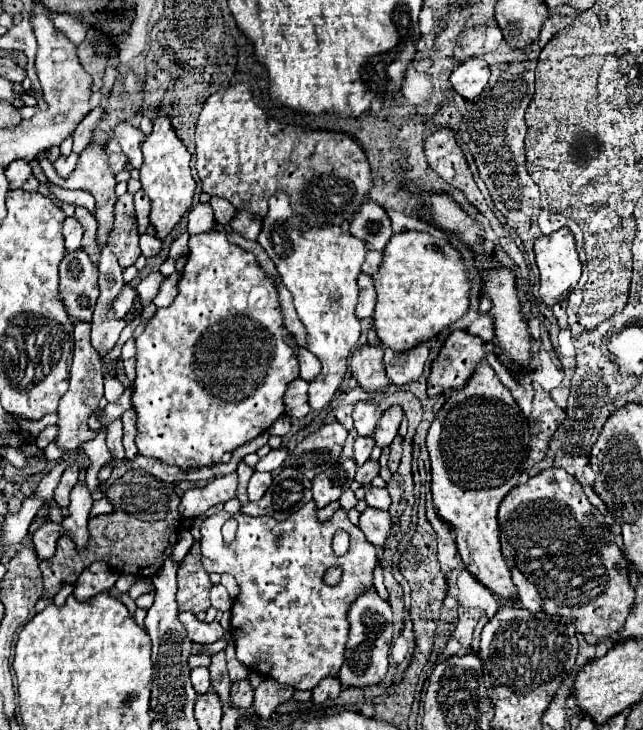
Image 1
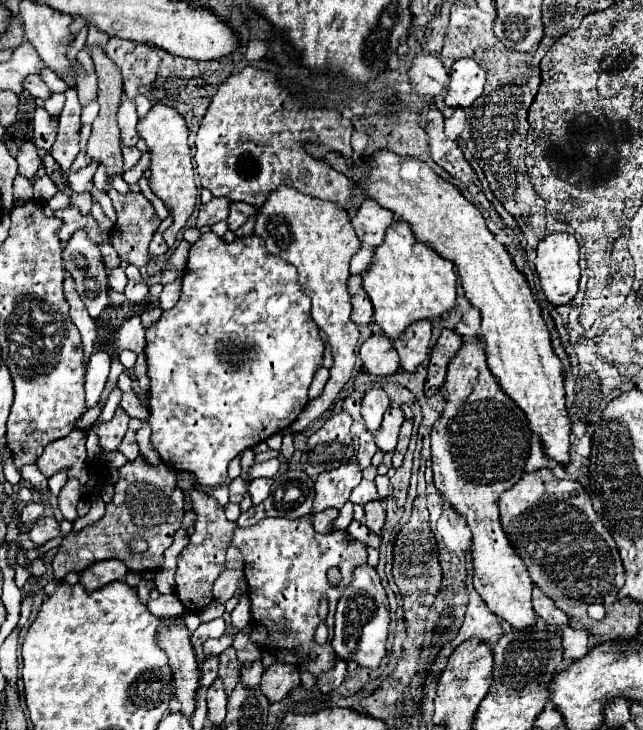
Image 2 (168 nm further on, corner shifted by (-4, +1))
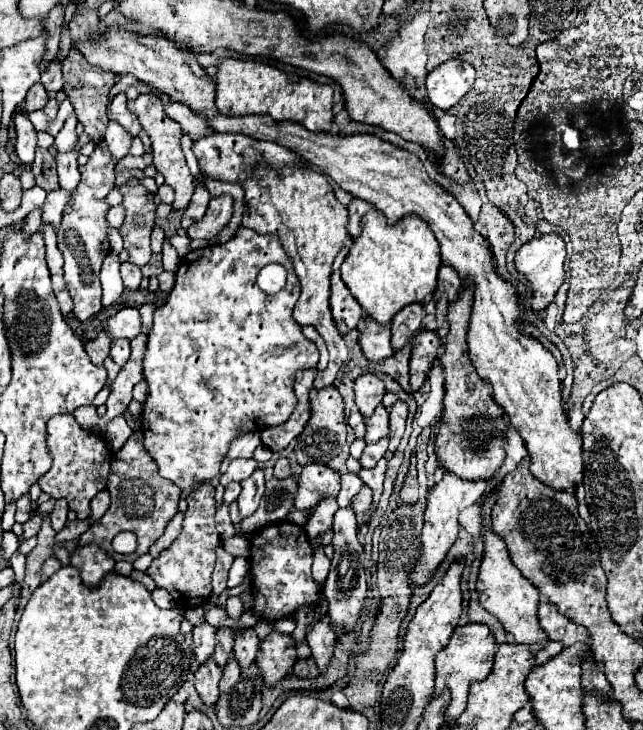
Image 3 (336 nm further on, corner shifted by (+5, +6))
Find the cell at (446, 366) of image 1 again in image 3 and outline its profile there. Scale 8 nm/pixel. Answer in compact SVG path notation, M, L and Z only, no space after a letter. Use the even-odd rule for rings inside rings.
M418 330L412 338L412 354L410 354L410 386L418 390L428 374L428 368L438 358L440 352L440 338L436 332Z

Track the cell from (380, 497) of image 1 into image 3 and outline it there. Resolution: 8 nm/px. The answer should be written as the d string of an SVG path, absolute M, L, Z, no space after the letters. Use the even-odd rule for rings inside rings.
M340 470L340 492L336 496L338 506L350 506L352 498L358 494L358 490L364 486L364 482L358 478L358 474L352 474L348 470Z

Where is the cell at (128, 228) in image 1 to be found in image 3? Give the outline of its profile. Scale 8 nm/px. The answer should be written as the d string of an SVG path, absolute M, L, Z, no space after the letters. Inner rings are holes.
M142 184L122 186L122 192L122 206L126 208L126 220L120 228L120 234L124 238L124 250L128 250L132 264L144 266L150 262L152 256L150 232L156 220L156 202L148 200L150 192Z

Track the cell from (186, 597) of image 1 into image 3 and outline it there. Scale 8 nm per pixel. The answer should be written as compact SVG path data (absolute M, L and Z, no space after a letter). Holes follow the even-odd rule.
M200 484L190 492L188 500L188 510L184 514L184 528L180 536L160 552L158 558L152 560L150 568L146 574L156 582L158 588L164 588L172 594L174 602L182 608L196 608L204 606L212 594L210 578L214 570L214 560L216 560L216 546L220 544L220 536L216 532L216 522L214 522L214 512L216 512L216 502L214 502L214 486L212 484Z

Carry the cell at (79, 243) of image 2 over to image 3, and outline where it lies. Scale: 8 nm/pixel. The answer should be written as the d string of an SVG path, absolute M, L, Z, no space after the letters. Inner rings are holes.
M98 142L88 162L78 168L82 174L80 184L72 190L68 208L64 210L64 220L56 230L58 248L64 256L64 280L72 296L72 314L80 322L88 320L90 316L102 310L100 266L102 266L102 260L110 254L110 240L108 240L110 226L106 220L106 212L110 204L106 202L106 196L114 188L114 168L116 168L116 160L112 158L108 146L104 142Z

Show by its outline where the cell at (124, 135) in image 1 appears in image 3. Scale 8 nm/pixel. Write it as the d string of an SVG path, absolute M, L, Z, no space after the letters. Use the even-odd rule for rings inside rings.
M118 94L114 100L112 100L112 104L110 104L110 118L114 118L116 122L120 122L132 136L138 136L138 130L140 130L140 122L138 122L138 118L136 118L136 114L132 114L130 110L128 110L128 98L126 98L126 94Z

